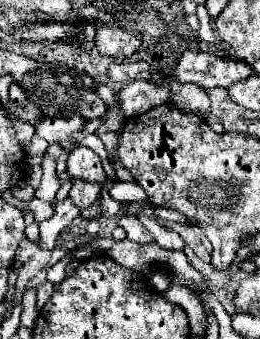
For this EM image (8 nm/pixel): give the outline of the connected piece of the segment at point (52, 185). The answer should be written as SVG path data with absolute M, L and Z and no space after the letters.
M57 143L49 145L49 155L43 159L43 179L39 189L35 189L35 197L47 203L53 203L56 193L60 189L59 177L56 172L57 157L63 153L65 149L61 149Z

